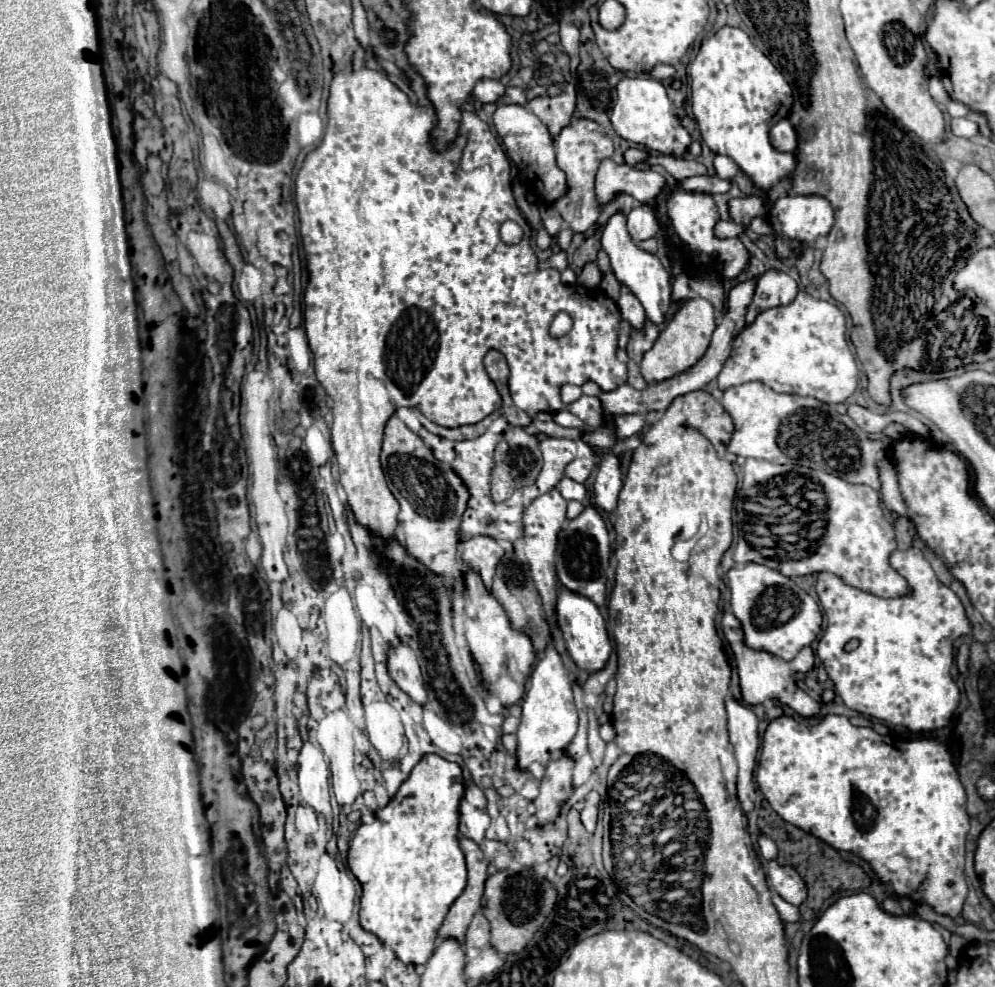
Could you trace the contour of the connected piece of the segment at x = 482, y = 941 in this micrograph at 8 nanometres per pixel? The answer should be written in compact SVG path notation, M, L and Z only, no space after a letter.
M478 911L468 927L466 933L466 947L486 947L490 943L490 923L488 919L482 915L482 911Z

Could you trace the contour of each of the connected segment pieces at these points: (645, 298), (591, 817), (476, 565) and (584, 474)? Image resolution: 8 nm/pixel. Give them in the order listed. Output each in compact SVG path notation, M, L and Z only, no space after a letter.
M618 213L618 215L610 217L608 225L602 231L602 249L610 257L612 271L616 275L618 283L626 285L636 295L636 299L642 303L642 307L646 311L646 321L650 321L652 325L664 323L668 309L670 309L670 275L666 273L666 269L662 267L662 263L658 261L656 255L646 253L636 247L636 243L632 241L632 237L626 231L624 215Z
M592 791L592 793L586 797L586 801L584 801L584 809L580 811L580 813L582 813L582 825L586 827L588 833L594 833L594 829L596 829L596 819L598 819L598 801L600 801L598 793Z
M472 537L460 543L462 549L462 571L478 571L478 575L482 577L486 589L492 589L492 577L496 571L498 561L504 555L504 549L492 539L492 537Z
M574 459L574 461L570 461L568 467L566 467L566 477L574 479L574 481L578 481L578 483L584 483L584 481L590 477L590 473L592 473L594 467L596 467L596 465L594 465L594 461L590 461L590 459Z

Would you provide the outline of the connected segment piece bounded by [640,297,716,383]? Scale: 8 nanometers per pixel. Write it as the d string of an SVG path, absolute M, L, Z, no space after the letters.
M692 297L688 303L680 305L670 323L664 327L660 337L656 339L654 347L644 355L640 363L640 371L648 383L652 381L664 381L668 377L674 377L688 367L692 367L708 349L710 337L716 329L716 317L714 317L714 307L710 301L702 297Z

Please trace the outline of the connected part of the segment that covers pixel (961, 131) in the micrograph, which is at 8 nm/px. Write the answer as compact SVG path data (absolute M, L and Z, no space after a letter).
M952 119L952 133L958 137L968 137L972 139L974 135L978 135L978 123L970 121L970 119Z

